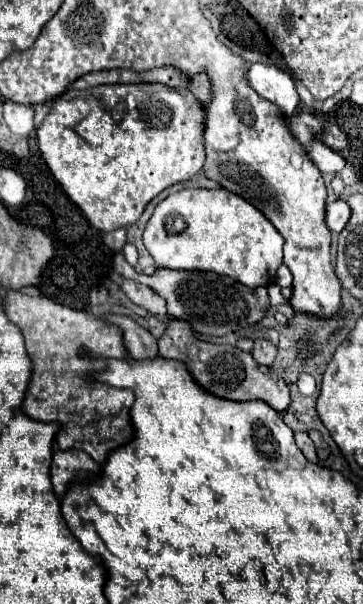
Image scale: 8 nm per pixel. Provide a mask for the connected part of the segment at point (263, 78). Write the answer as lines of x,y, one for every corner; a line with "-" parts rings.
250,64
250,86
266,100
274,102
286,116
292,116
298,106
298,92
290,74
274,64

